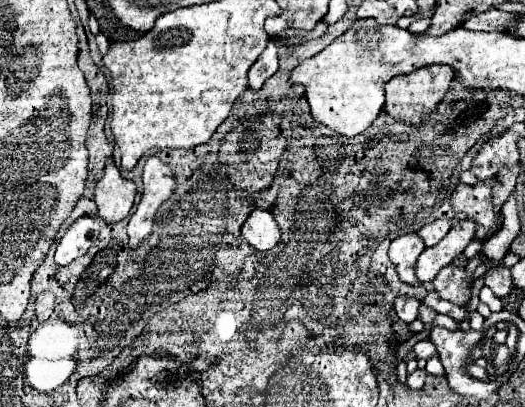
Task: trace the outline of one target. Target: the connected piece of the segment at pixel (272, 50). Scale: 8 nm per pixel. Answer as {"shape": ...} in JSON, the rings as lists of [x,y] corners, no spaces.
{"shape":[[[269,39],[265,51],[259,55],[259,59],[253,63],[249,69],[249,87],[251,89],[261,89],[261,85],[277,71],[277,47],[275,41]]]}

